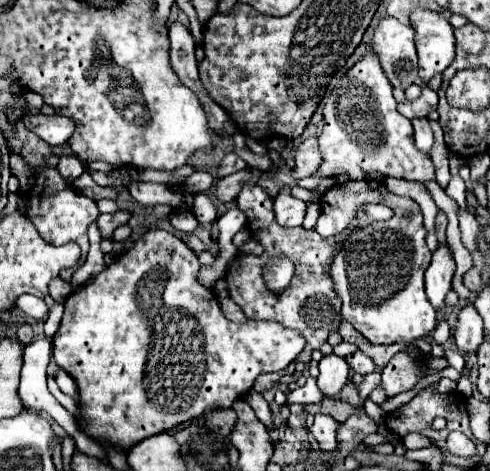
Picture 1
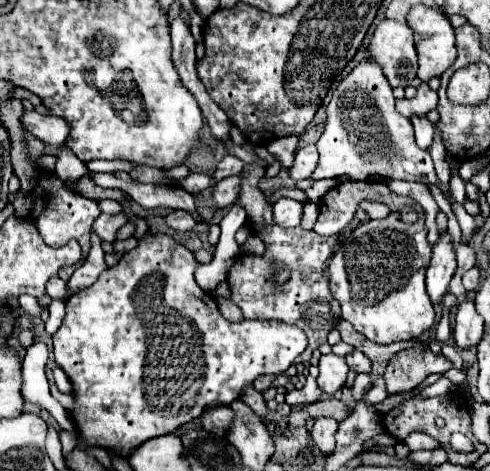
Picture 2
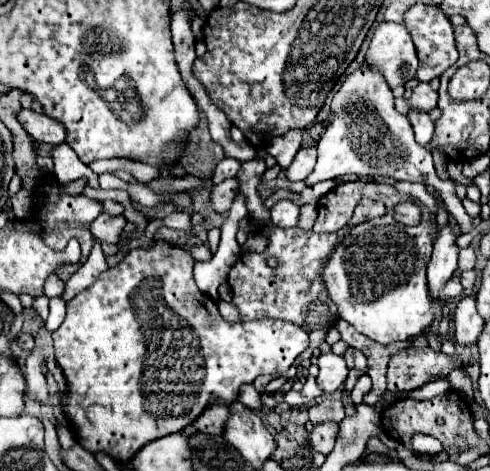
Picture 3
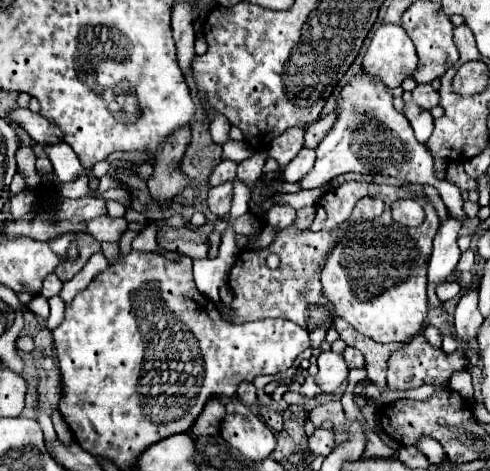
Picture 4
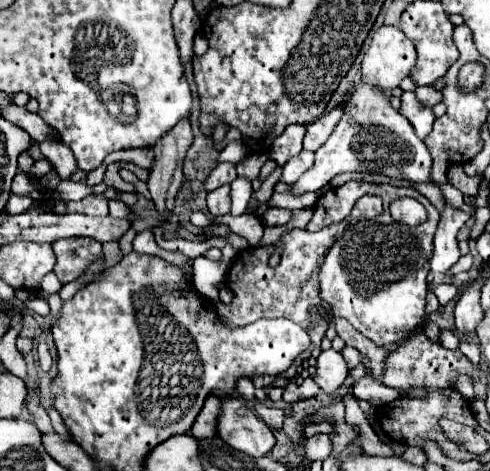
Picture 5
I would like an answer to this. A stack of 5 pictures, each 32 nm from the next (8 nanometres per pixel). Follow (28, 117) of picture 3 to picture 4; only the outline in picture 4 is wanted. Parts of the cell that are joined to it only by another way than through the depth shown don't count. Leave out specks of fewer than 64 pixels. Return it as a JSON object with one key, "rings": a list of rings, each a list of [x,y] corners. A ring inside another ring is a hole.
{"rings":[[[14,108],[10,110],[8,118],[12,122],[16,122],[18,126],[22,126],[30,138],[38,144],[56,144],[62,140],[62,132],[60,128],[54,128],[54,124],[50,124],[48,120],[44,120],[40,114],[30,112],[28,108]]]}

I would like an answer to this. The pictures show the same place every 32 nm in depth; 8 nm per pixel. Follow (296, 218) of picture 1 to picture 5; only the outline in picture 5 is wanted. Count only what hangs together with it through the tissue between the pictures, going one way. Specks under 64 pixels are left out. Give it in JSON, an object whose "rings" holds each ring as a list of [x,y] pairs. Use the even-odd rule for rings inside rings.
{"rings":[[[270,208],[264,212],[260,218],[264,226],[284,226],[292,218],[292,210],[282,210],[282,208]]]}

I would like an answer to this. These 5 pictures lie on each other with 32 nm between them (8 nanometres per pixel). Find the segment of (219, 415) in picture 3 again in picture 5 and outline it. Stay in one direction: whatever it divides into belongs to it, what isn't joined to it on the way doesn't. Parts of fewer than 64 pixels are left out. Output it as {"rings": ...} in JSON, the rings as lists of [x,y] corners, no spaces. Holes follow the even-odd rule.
{"rings":[[[216,394],[208,396],[190,434],[198,440],[202,438],[210,438],[210,436],[216,436],[216,422],[218,422],[218,414],[220,414],[220,398]]]}

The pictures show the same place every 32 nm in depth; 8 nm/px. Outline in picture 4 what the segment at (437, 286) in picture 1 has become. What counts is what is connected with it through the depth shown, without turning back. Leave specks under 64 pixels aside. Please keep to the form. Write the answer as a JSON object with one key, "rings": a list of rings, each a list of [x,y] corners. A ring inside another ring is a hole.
{"rings":[[[448,212],[446,220],[440,222],[440,228],[434,238],[434,252],[428,264],[428,282],[442,284],[458,264],[460,248],[456,244],[458,230],[462,228],[462,220]]]}

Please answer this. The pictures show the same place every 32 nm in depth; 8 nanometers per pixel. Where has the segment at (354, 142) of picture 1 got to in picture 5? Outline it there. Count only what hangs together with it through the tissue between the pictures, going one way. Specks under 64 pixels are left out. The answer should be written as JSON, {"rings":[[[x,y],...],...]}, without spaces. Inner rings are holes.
{"rings":[[[360,82],[358,88],[348,94],[348,108],[340,124],[334,128],[326,144],[316,150],[314,166],[290,184],[290,194],[302,196],[306,192],[316,192],[342,172],[370,172],[412,182],[430,182],[430,166],[430,152],[416,136],[408,118],[390,106],[388,96],[380,88],[368,88],[368,84]],[[442,184],[440,188],[442,188],[442,192],[444,192],[448,204],[456,204],[456,208],[460,208],[460,206],[464,204],[464,200],[462,200],[462,192],[460,192],[458,188],[454,188],[452,184]]]}

